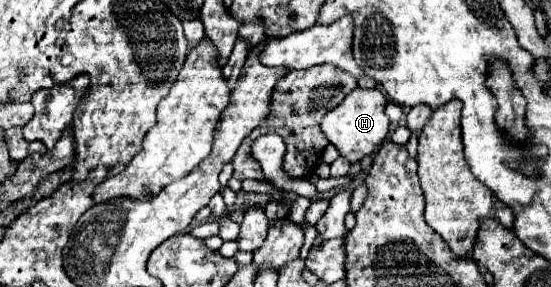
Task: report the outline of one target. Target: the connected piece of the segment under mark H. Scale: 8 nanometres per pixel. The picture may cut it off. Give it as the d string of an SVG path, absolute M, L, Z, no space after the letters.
M357 88L349 96L345 96L345 100L335 110L323 116L321 130L329 140L329 144L333 144L345 160L349 160L351 164L359 162L363 156L373 154L387 138L389 118L385 114L385 104L387 104L387 98L379 88L373 88L373 90Z

